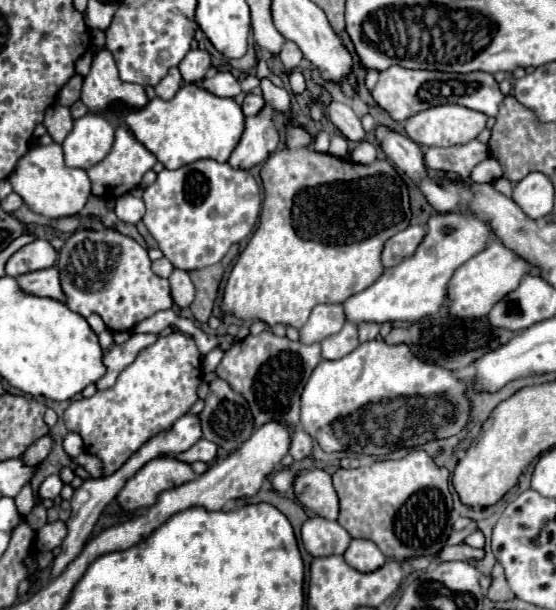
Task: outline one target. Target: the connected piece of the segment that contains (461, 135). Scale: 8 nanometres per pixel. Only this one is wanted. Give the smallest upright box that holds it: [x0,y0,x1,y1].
[405,104,487,148]

